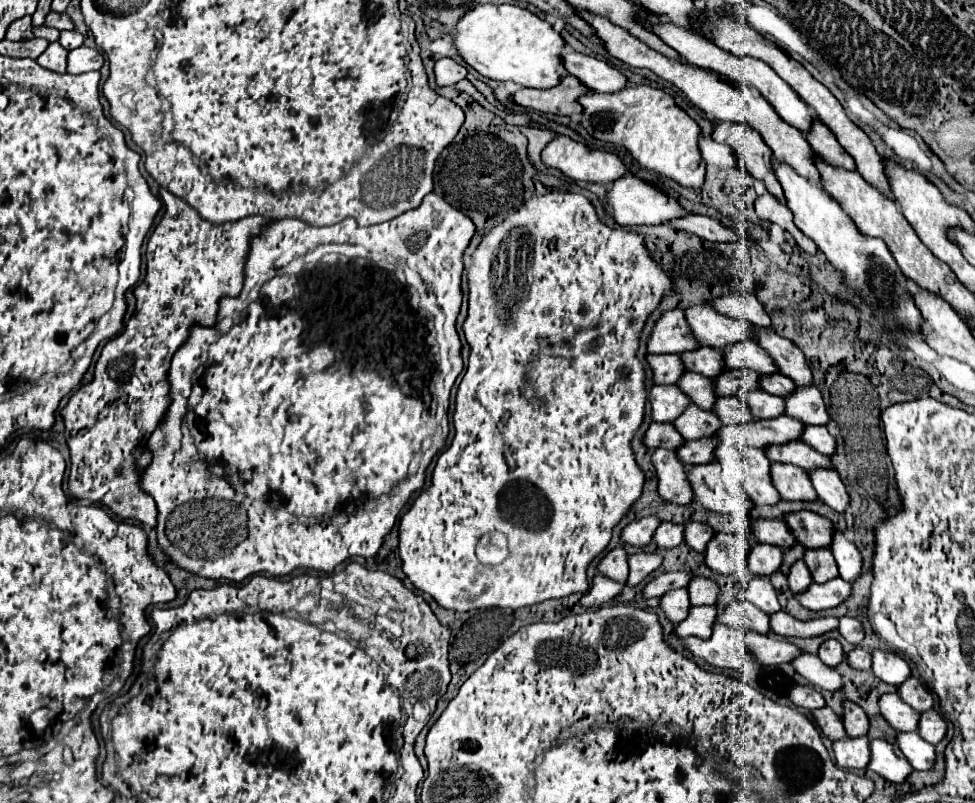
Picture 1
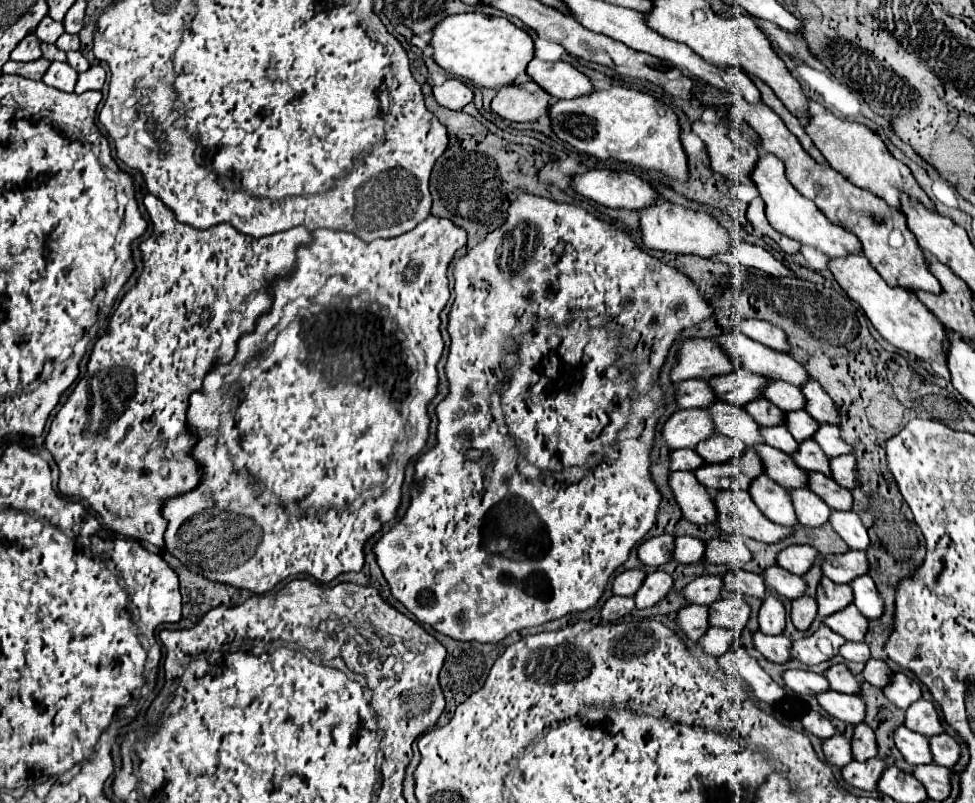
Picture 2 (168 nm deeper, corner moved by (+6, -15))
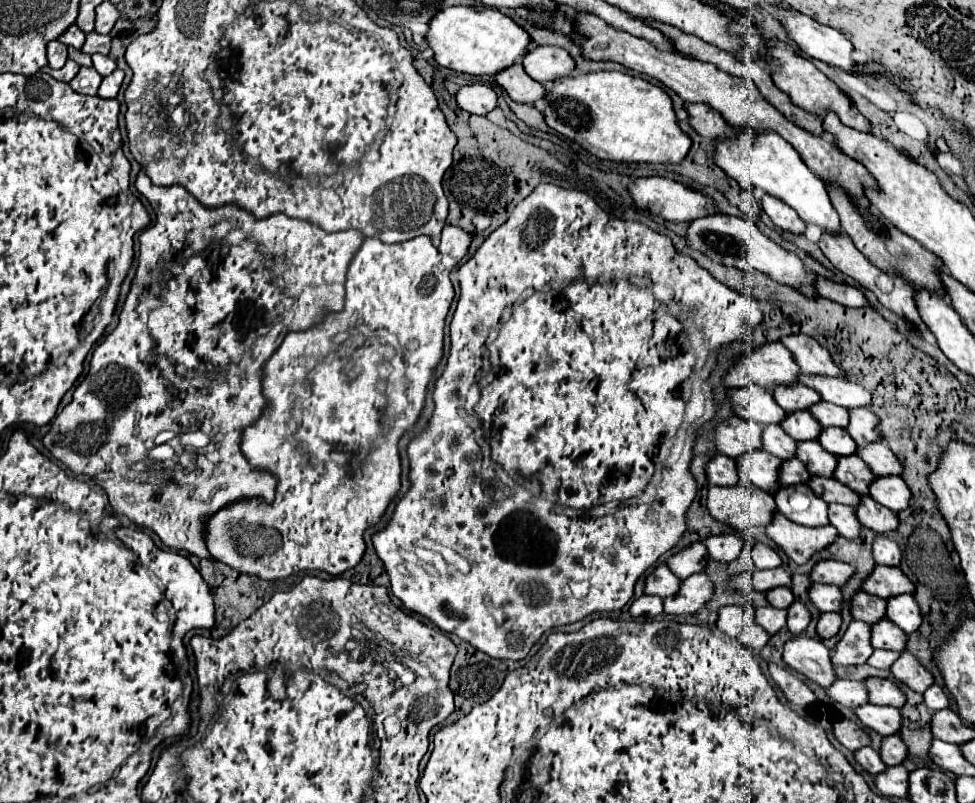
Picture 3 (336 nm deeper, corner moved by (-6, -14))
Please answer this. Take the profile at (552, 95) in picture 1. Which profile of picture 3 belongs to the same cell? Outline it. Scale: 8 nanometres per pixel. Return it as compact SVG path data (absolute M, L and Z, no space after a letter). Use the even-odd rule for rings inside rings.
M518 62L514 66L508 66L506 70L502 70L502 74L496 74L494 80L496 80L496 84L500 84L508 92L508 96L514 102L520 102L520 104L540 102L544 98L544 94L546 94L542 84L534 82L522 70L522 66Z

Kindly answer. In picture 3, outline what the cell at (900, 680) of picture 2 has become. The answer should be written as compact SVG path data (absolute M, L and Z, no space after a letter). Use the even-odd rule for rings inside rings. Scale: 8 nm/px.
M934 684L924 692L924 704L930 710L942 710L942 708L950 708L950 700L946 696L946 692L942 690L942 686Z

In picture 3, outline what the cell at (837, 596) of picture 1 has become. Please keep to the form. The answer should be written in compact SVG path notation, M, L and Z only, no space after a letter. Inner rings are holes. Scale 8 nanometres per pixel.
M880 620L872 626L872 646L880 650L894 650L894 652L906 652L906 632L902 632L894 622Z

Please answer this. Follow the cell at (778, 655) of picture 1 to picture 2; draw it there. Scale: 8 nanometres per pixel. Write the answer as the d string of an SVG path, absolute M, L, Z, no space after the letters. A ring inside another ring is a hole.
M788 669L782 673L784 685L796 693L804 693L804 695L814 695L820 689L826 691L828 681L824 675L818 675L814 671L802 671L802 669Z

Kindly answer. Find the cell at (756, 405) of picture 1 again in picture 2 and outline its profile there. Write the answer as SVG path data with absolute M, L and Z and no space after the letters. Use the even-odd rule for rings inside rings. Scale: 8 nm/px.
M762 427L762 437L766 439L768 445L776 447L776 449L782 449L784 453L792 453L796 451L798 443L794 441L794 437L786 431L786 427Z

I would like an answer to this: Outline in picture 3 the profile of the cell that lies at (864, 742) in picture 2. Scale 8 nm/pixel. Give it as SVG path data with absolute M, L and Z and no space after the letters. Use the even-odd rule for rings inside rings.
M898 734L894 736L886 736L882 740L882 748L880 748L880 756L886 762L886 766L898 766L906 760L906 744L902 742L902 738L898 738Z

